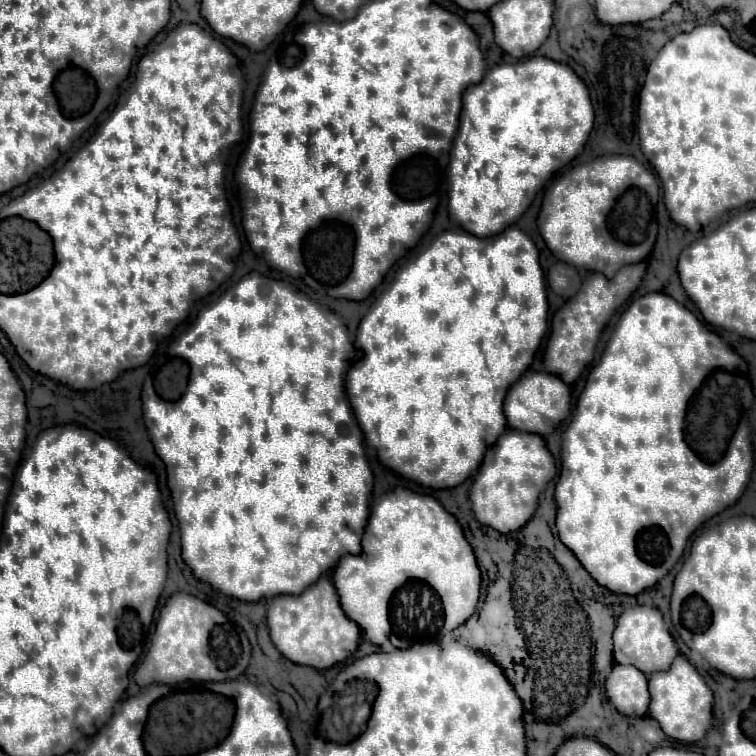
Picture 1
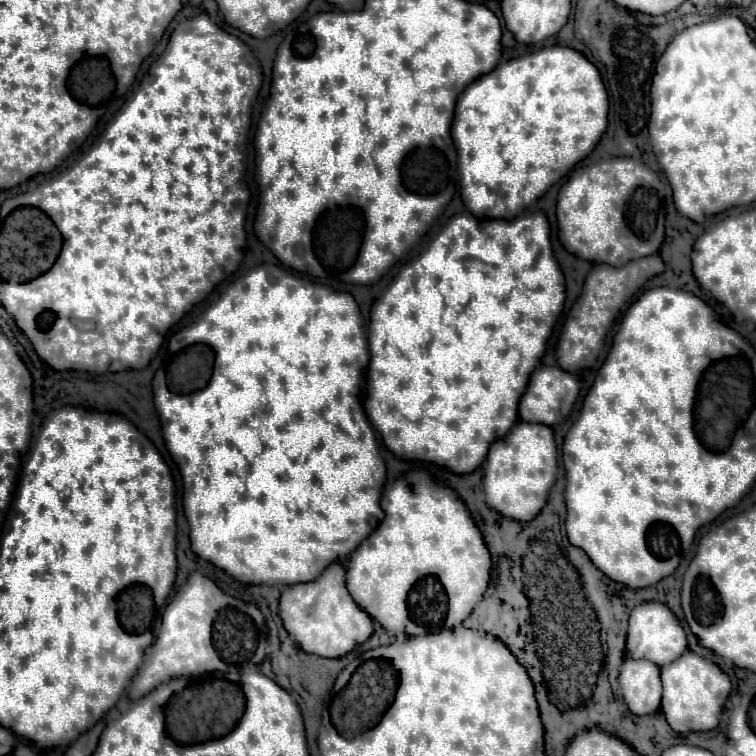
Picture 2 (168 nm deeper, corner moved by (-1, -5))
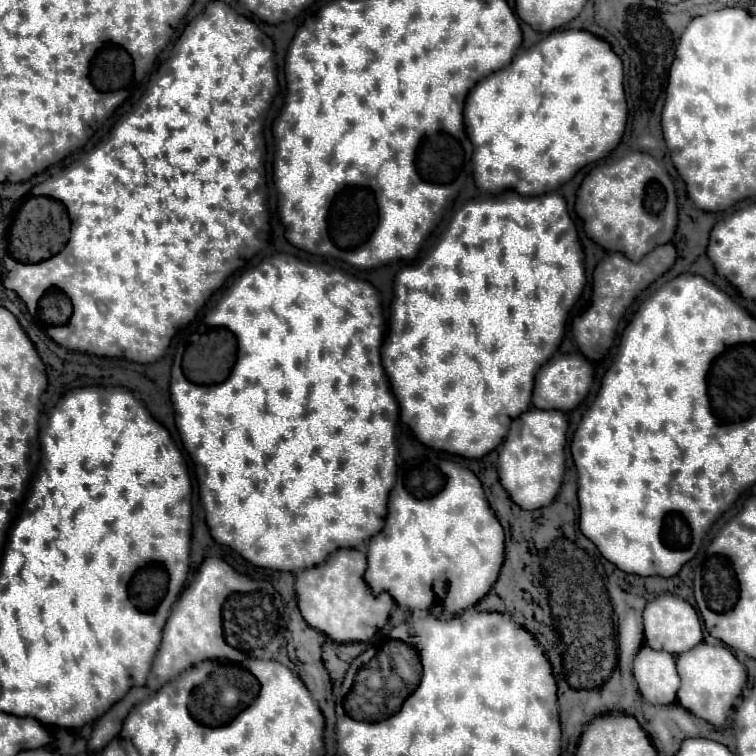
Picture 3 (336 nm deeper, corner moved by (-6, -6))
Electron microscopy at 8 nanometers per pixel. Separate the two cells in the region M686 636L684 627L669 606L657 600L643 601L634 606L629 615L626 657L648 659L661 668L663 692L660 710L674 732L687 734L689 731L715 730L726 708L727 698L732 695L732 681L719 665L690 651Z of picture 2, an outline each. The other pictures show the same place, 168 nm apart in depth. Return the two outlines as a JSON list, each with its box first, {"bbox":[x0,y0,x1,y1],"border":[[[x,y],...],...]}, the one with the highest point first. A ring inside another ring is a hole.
[{"bbox":[626,600,689,668],"border":[[[648,600],[634,606],[629,615],[627,628],[626,657],[632,659],[648,659],[661,668],[668,663],[673,663],[682,653],[689,650],[688,639],[684,627],[676,618],[669,606],[657,601]]]},{"bbox":[660,650,732,734],"border":[[[687,650],[673,663],[661,667],[661,679],[663,692],[660,710],[674,732],[687,734],[689,731],[707,732],[718,728],[727,698],[732,695],[732,681],[719,665]]]}]

